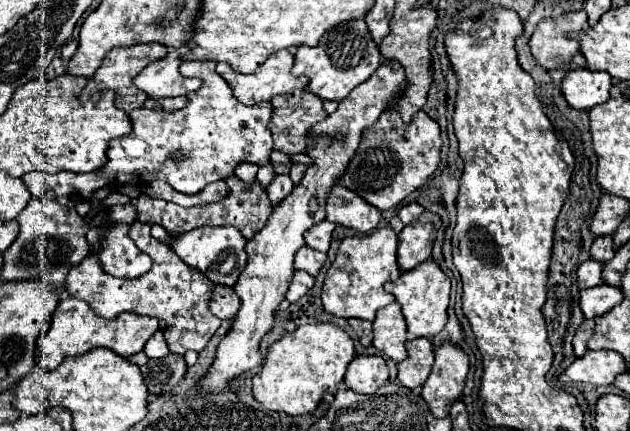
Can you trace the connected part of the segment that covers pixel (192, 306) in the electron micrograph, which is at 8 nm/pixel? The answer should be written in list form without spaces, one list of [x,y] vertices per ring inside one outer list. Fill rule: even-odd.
[[[135,220],[129,226],[129,238],[153,258],[153,268],[141,278],[133,280],[113,278],[103,270],[99,260],[101,242],[105,234],[107,230],[103,230],[103,226],[91,226],[91,230],[87,232],[87,244],[91,246],[91,252],[67,276],[67,292],[79,300],[85,300],[95,310],[95,314],[103,318],[113,318],[121,312],[155,316],[161,322],[159,330],[163,332],[171,352],[175,354],[185,354],[187,350],[201,352],[221,324],[221,320],[209,312],[209,300],[215,284],[209,282],[207,276],[203,276],[199,270],[187,266],[169,244],[161,244],[159,240],[155,240],[151,236],[151,226],[139,220]]]

